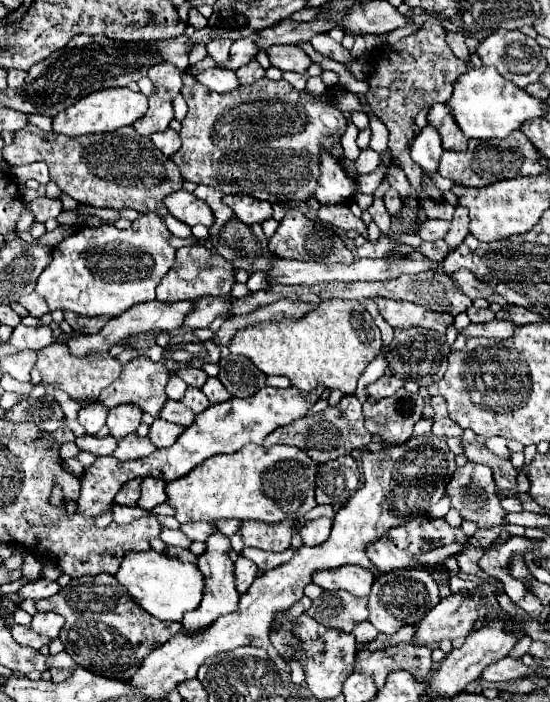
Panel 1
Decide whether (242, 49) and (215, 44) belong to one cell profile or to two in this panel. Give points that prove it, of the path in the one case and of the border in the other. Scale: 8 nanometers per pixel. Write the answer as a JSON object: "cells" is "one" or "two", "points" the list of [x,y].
{"cells":"two","points":[[219,66],[221,64],[224,64],[228,60],[228,57],[230,56],[230,49],[233,45],[233,42]]}

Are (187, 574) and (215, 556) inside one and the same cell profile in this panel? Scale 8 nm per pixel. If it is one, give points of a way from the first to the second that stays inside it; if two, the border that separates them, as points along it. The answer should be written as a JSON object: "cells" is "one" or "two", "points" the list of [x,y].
{"cells":"two","points":[[180,622],[187,612],[197,609],[202,602],[204,576],[200,573],[197,566]]}

